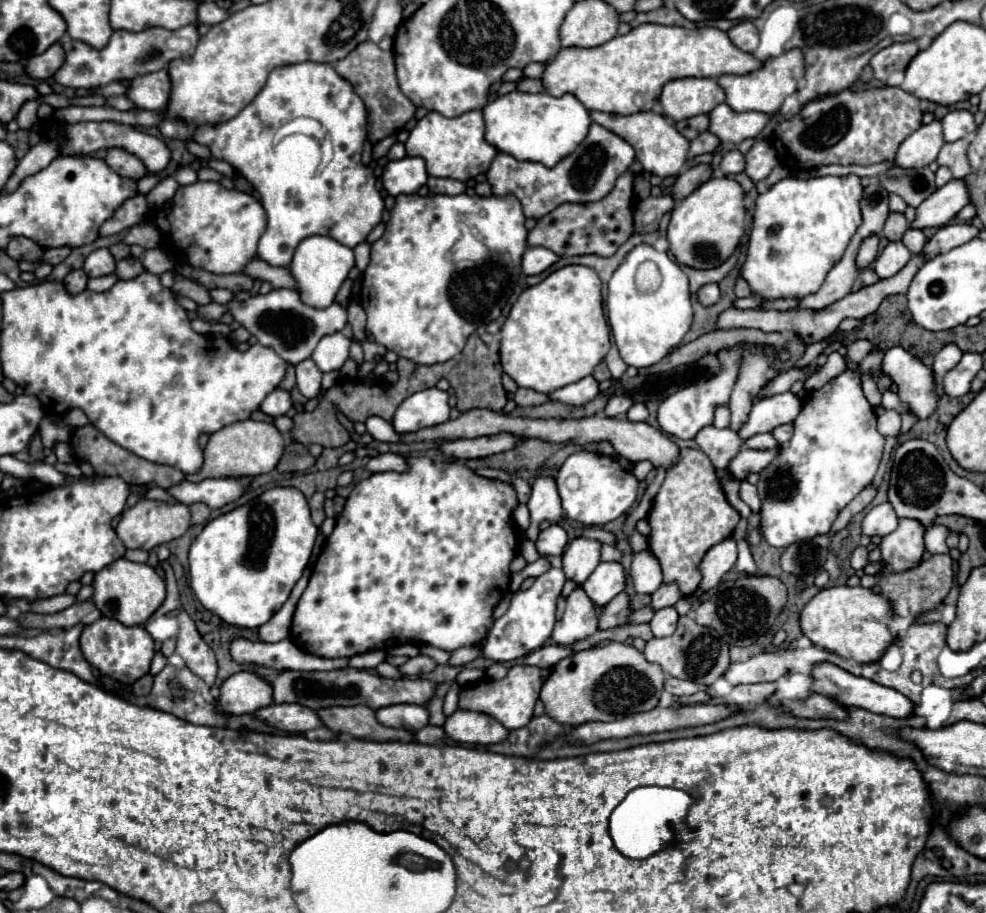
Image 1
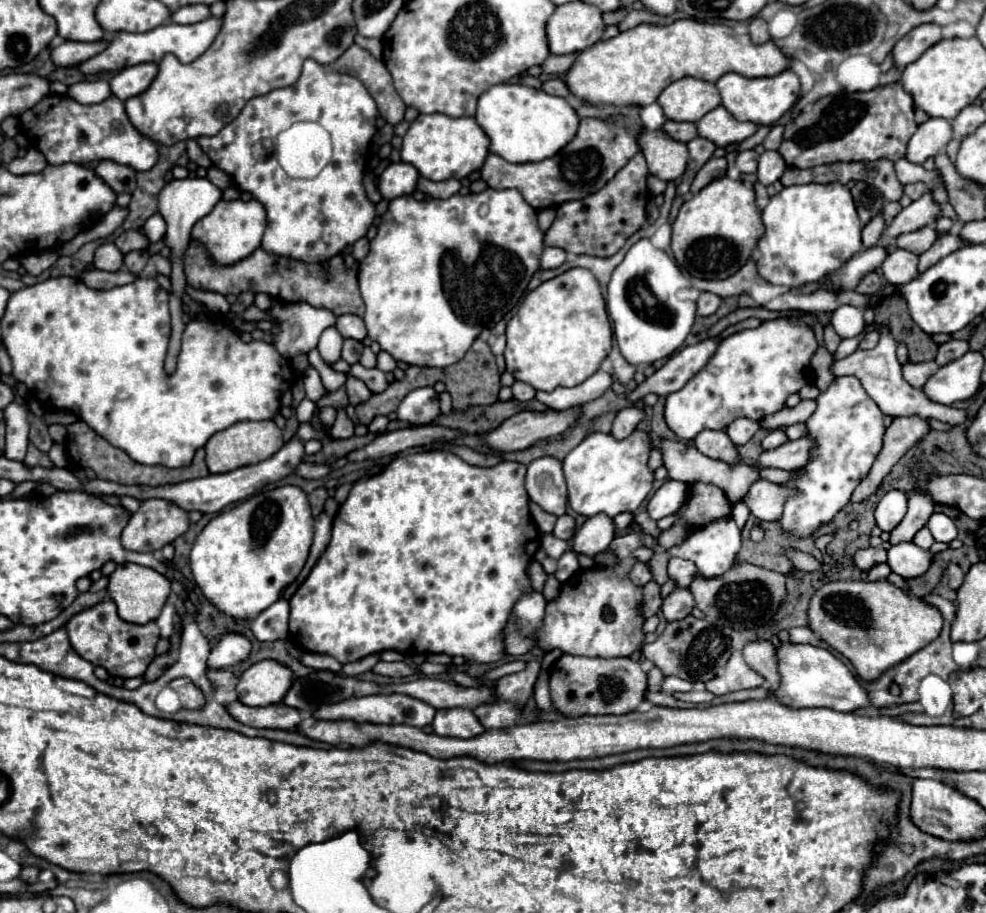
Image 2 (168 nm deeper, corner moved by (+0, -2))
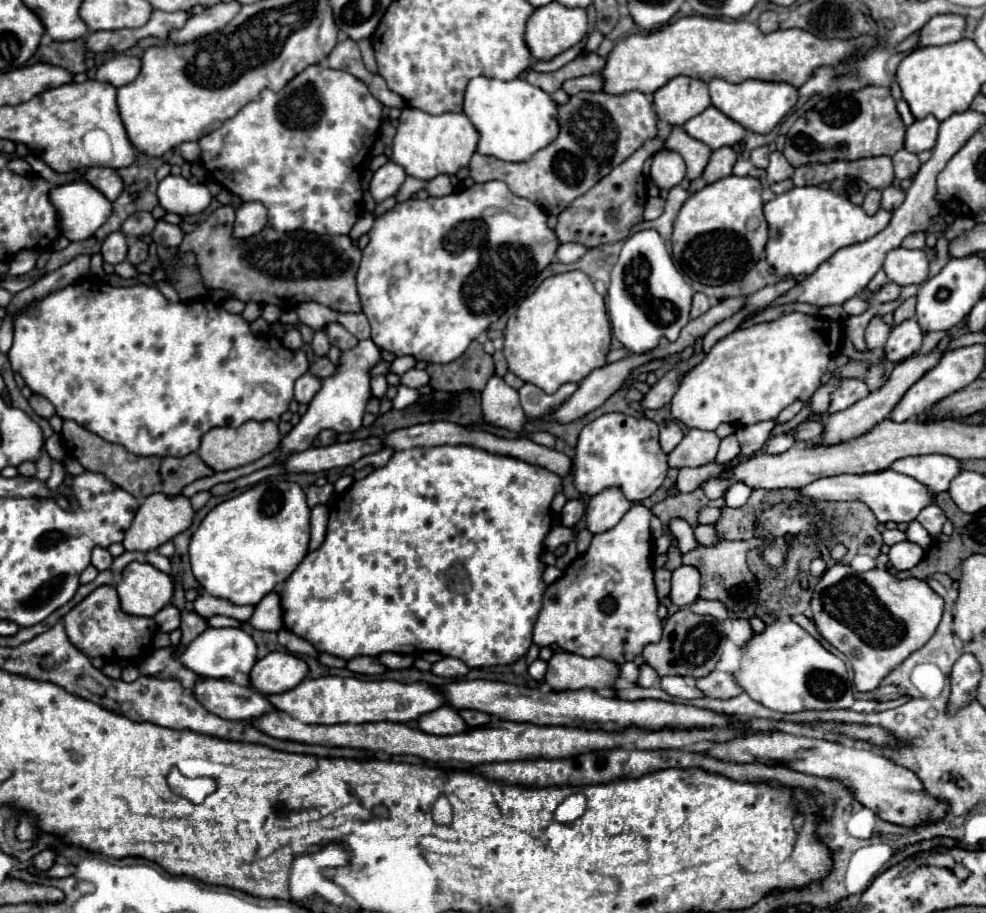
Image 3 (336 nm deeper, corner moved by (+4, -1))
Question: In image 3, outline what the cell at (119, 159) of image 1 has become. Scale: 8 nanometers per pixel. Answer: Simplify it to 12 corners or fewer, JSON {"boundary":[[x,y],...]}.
{"boundary":[[88,168],[84,180],[110,202],[122,194],[114,168]]}

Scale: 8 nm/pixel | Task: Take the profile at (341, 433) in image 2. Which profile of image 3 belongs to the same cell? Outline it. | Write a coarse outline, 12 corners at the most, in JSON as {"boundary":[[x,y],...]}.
{"boundary":[[370,338],[342,350],[336,372],[282,438],[308,450],[320,430],[354,432],[372,398],[382,350]]}

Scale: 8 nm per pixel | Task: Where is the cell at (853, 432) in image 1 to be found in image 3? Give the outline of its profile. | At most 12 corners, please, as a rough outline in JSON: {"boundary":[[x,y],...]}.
{"boundary":[[856,378],[842,380],[832,394],[828,416],[866,398],[868,386]]}

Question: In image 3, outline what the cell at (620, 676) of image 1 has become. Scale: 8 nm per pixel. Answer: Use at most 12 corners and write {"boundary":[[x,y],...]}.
{"boundary":[[554,652],[546,682],[562,690],[612,690],[618,666]]}

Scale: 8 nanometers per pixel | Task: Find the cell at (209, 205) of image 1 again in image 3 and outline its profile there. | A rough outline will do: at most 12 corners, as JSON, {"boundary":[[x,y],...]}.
{"boundary":[[262,202],[236,210],[234,236],[248,238],[268,224]]}

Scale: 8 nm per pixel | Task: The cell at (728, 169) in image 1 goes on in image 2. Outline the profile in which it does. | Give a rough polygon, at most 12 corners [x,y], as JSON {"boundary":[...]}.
{"boundary":[[742,151],[736,167],[742,173],[754,173],[758,167],[756,151]]}

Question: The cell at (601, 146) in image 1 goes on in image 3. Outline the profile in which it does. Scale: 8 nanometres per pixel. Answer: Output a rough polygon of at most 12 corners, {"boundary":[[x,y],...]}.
{"boundary":[[578,92],[526,162],[476,152],[502,180],[558,216],[658,134],[642,92]]}

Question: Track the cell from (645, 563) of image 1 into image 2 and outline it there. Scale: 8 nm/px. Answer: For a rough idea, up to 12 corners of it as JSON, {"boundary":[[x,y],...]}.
{"boundary":[[730,519],[694,531],[669,559],[684,557],[700,579],[734,565],[740,529]]}

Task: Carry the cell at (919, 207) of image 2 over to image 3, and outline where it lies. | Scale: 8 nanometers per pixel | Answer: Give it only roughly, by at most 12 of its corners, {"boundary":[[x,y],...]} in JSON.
{"boundary":[[828,188],[764,204],[766,260],[810,276],[840,248],[888,226]]}

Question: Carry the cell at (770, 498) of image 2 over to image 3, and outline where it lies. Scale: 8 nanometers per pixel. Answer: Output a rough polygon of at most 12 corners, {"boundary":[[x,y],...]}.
{"boundary":[[892,468],[820,478],[800,490],[864,502],[878,522],[910,522],[932,492]]}

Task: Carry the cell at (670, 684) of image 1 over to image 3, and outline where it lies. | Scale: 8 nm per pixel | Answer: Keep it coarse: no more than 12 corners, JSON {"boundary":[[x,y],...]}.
{"boundary":[[626,662],[618,668],[618,688],[634,686],[638,666]]}

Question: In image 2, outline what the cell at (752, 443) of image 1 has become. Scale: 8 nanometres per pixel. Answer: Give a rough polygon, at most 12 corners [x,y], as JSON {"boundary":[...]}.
{"boundary":[[770,431],[762,439],[764,449],[774,449],[786,443],[784,431]]}

